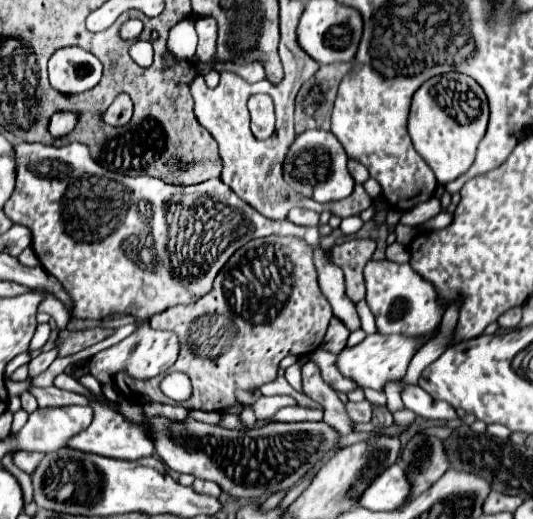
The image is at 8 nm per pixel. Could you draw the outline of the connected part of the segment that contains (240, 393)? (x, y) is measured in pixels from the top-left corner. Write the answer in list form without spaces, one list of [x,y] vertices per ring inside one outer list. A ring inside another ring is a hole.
[[[237,390],[235,398],[239,404],[253,404],[261,398],[261,392],[259,390]]]

